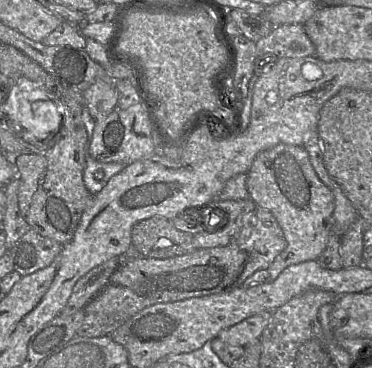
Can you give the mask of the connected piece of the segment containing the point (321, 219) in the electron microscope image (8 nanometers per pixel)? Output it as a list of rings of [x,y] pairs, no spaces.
[[[280,143],[259,152],[247,172],[246,187],[257,208],[268,210],[276,218],[287,242],[286,248],[267,268],[268,282],[274,281],[290,265],[317,260],[325,250],[330,232],[333,231],[334,197],[331,190],[318,178],[305,148]]]

